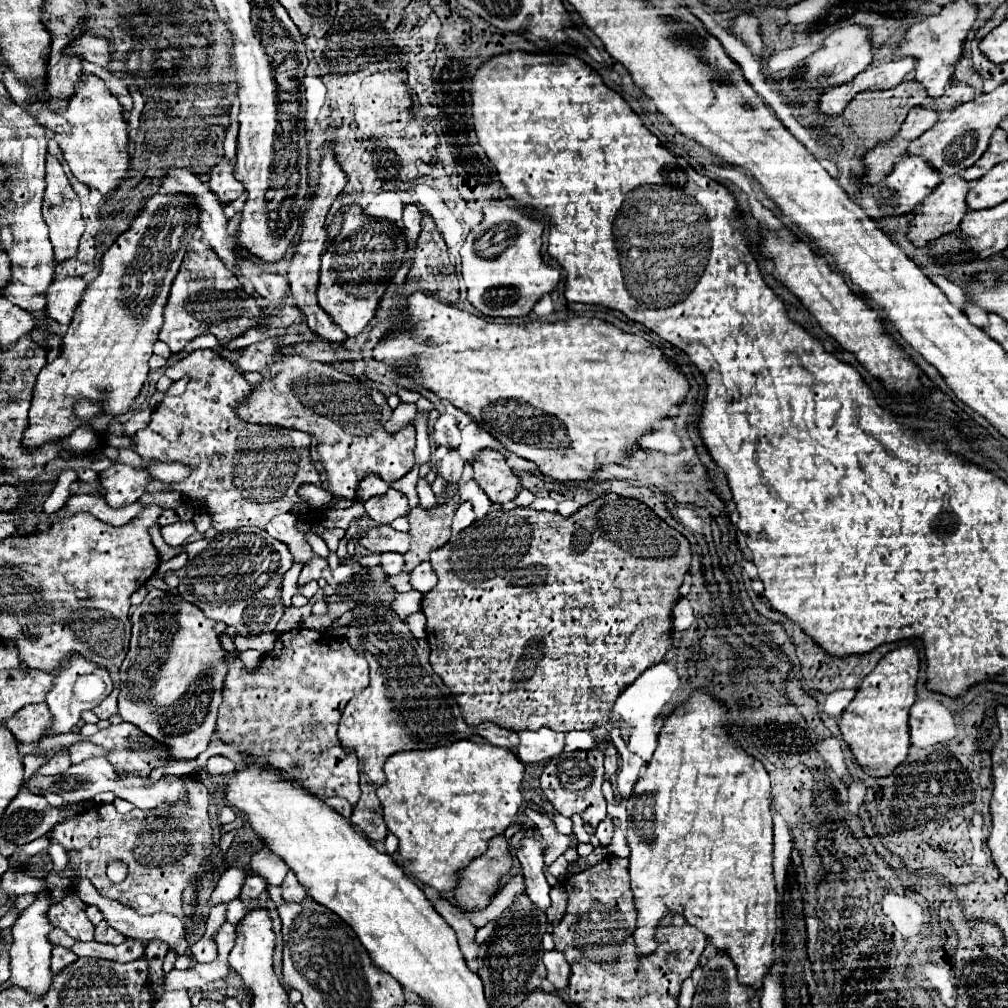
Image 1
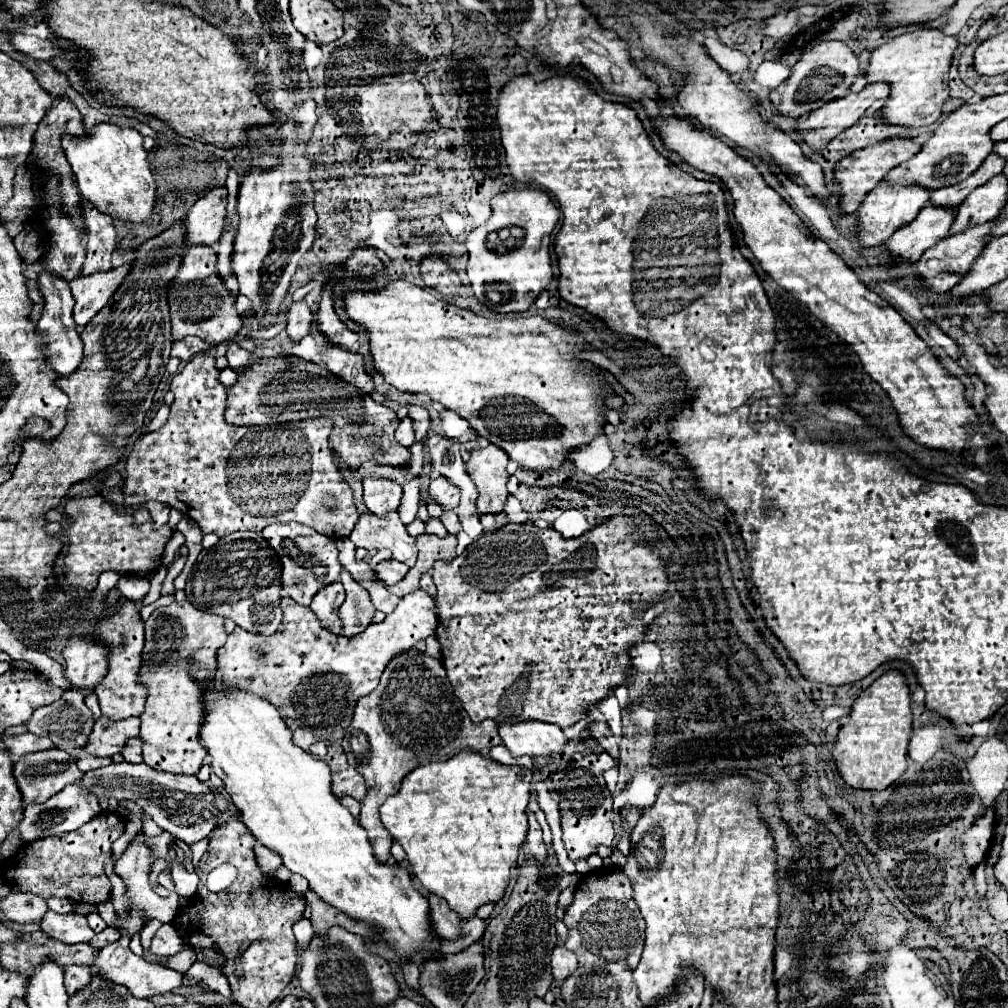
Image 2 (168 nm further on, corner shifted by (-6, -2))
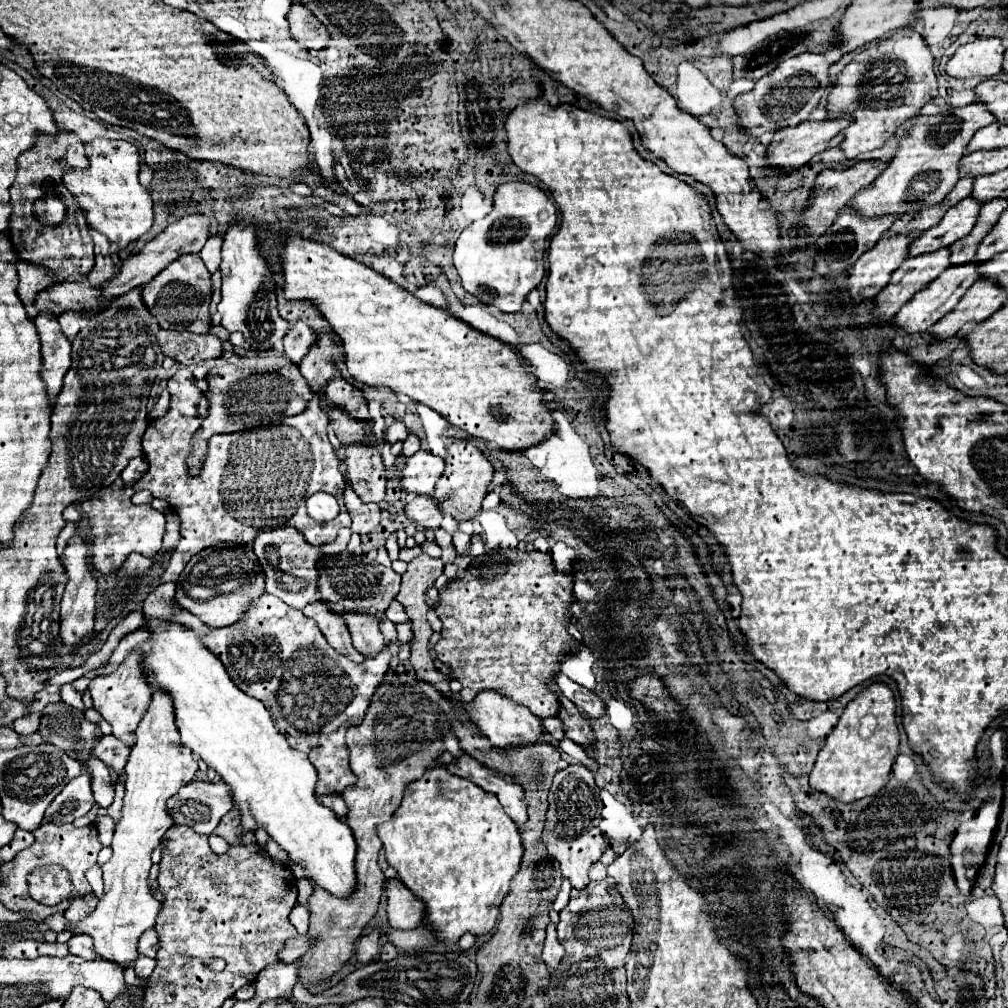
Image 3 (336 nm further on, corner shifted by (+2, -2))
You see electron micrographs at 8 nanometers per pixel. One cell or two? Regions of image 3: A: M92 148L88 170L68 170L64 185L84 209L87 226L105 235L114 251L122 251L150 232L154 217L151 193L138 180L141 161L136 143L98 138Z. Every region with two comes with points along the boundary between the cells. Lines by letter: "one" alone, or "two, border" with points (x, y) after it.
A: one

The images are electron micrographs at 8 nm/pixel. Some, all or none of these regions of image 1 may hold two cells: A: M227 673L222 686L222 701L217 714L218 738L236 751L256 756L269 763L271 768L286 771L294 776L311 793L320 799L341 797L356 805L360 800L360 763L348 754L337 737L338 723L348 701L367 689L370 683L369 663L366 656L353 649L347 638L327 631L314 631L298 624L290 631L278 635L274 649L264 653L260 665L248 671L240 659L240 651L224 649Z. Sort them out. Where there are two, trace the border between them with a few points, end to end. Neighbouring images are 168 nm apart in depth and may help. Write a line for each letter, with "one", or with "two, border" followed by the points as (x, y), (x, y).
A: one

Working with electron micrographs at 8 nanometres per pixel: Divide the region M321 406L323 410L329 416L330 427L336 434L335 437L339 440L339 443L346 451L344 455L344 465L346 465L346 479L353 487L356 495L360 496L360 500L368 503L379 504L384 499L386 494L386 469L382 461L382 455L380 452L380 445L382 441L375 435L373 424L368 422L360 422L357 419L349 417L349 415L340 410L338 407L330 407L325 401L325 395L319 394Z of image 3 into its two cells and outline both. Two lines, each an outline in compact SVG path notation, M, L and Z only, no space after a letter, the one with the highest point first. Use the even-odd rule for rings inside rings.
M319 394L318 396L320 396L324 412L329 416L330 427L340 444L368 442L369 444L382 445L383 442L376 437L377 435L372 430L373 424L360 422L357 419L352 420L344 410L328 406L325 395Z
M360 442L341 446L346 451L346 479L356 495L365 502L379 504L387 489L386 469L380 455L380 445Z

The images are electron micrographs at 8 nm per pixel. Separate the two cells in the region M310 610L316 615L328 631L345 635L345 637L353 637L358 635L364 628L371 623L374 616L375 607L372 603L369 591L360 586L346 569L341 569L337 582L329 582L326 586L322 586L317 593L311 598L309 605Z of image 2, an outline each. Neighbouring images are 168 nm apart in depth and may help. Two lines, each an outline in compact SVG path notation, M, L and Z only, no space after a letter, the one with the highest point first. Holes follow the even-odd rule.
M341 569L338 582L345 590L344 601L336 611L337 619L341 621L341 635L353 637L370 625L375 607L369 591L360 586L346 569Z
M329 582L322 586L311 598L310 610L316 615L328 631L341 634L341 621L337 619L336 611L344 601L345 590L342 583Z

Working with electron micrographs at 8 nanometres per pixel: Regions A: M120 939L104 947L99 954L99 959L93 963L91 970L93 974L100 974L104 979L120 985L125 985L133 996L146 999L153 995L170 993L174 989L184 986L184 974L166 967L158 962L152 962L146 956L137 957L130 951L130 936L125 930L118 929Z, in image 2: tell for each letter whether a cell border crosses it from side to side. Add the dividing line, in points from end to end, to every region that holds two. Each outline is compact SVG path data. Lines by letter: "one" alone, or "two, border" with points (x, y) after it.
A: one

